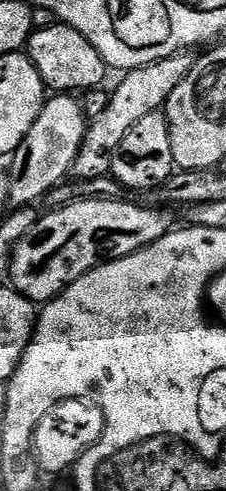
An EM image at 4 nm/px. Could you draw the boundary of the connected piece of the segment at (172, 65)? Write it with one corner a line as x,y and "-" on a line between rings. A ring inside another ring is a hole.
189,51
162,55
153,63
136,67
120,76
121,84
115,89
112,88
107,109
97,120
88,124
85,140
73,162
71,175
74,180
103,179
110,174
113,165
112,154
119,149
123,137
131,133
131,125
135,125
135,121
141,120
142,117
147,117
147,113
164,108
171,93
175,93
175,85
179,85
179,81
183,81
183,77
191,73
195,65
194,56
191,56

